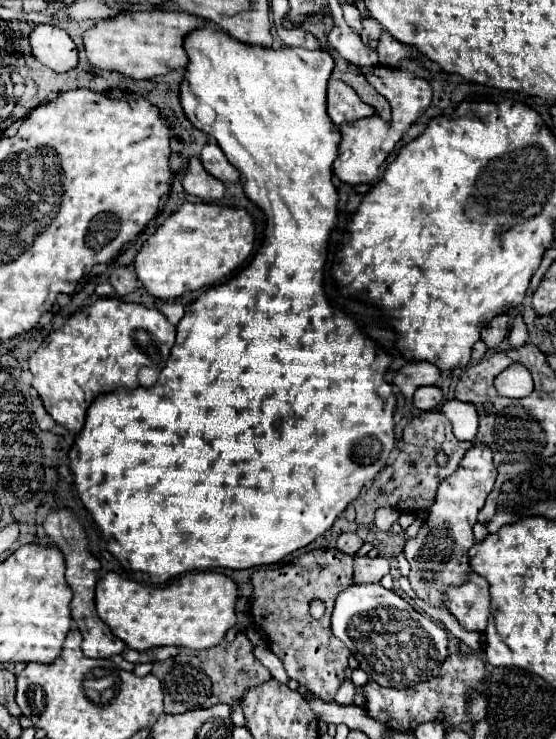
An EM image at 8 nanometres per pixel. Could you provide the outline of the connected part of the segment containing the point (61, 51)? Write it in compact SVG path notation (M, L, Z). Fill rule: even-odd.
M38 24L30 34L30 46L34 58L54 72L68 72L78 64L76 44L58 26Z

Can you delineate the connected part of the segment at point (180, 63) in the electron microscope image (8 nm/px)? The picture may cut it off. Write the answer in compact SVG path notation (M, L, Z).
M128 10L88 28L82 40L86 56L96 68L118 72L134 80L152 80L154 76L186 68L184 36L198 26L204 26L202 18L180 10Z

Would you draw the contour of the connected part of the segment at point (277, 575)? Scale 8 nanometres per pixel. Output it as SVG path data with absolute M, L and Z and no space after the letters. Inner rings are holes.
M314 550L298 556L300 564L288 562L282 566L264 566L252 574L252 606L250 614L258 630L264 632L270 650L282 660L288 678L298 680L318 698L330 702L344 682L344 670L348 668L350 650L334 638L330 630L330 614L338 592L352 584L354 558L330 550ZM322 600L326 612L320 620L310 616L310 602Z

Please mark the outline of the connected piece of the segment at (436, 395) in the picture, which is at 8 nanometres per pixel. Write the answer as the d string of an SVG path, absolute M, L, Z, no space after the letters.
M420 386L414 392L412 404L418 410L438 410L442 404L442 390L438 386Z

